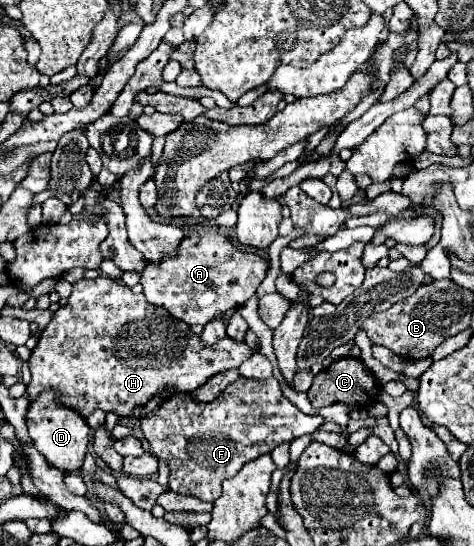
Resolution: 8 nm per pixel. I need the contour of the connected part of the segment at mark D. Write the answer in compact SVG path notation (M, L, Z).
M44 393L44 397L36 401L36 405L28 407L28 433L34 439L34 447L50 467L60 469L62 473L70 473L82 467L90 427L80 415L72 413L72 409L60 409L60 405L52 405L52 393Z

